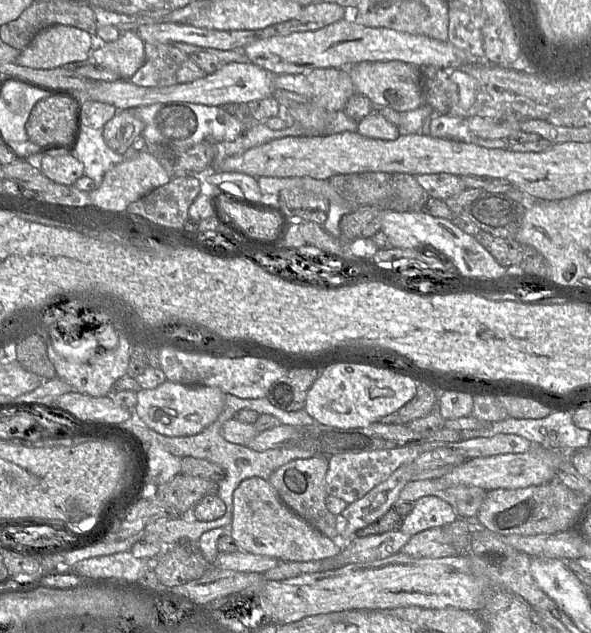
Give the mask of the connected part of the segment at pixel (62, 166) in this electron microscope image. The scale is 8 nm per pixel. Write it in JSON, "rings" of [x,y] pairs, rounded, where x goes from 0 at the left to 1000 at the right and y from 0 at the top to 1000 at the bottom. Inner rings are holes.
{"rings":[[[98,239],[73,246],[68,270],[91,289],[125,292],[142,276],[142,262],[125,243]]]}

